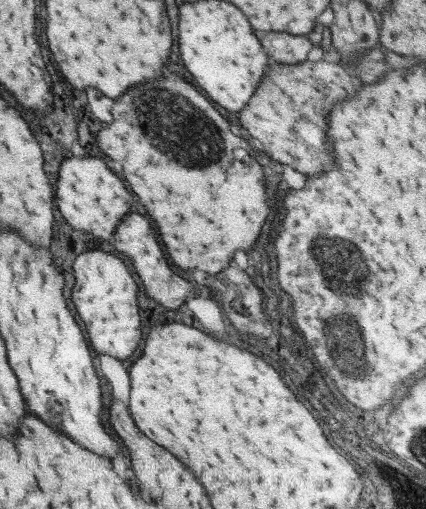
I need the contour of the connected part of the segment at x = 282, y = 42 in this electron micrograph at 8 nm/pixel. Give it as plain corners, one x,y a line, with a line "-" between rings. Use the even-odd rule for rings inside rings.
266,32
264,36
258,36
264,50
278,62
286,64
296,64
305,61
308,52
313,47
308,38
304,36
294,36
294,34
284,34
284,32

